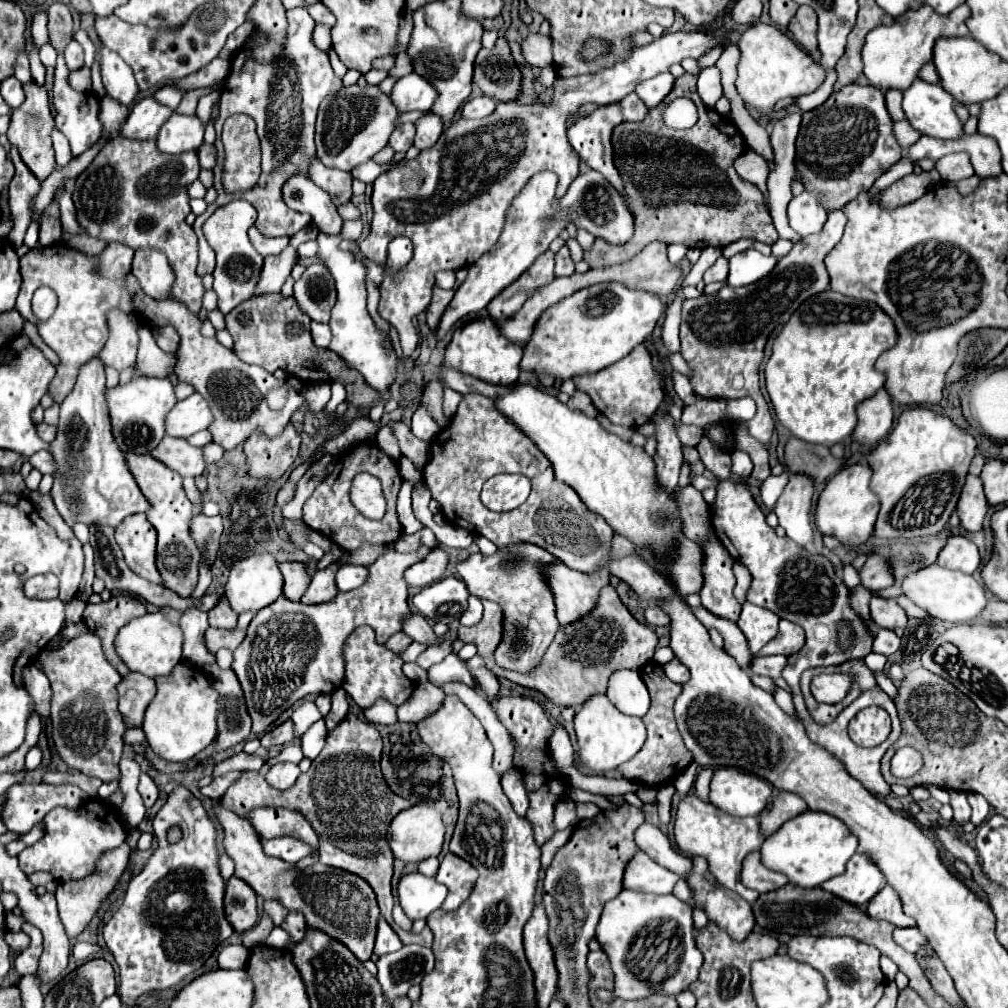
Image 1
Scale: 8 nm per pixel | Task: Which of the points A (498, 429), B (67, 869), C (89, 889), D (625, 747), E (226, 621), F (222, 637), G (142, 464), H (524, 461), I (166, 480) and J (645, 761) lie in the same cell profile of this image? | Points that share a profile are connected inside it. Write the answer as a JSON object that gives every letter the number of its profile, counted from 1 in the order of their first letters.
{"A":1,"B":2,"C":3,"D":4,"E":5,"F":6,"G":7,"H":1,"I":7,"J":8}

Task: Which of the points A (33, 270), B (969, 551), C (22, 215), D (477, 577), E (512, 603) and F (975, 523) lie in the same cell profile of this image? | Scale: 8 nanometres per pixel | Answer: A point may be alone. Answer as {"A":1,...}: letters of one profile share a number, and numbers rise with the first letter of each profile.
{"A":1,"B":2,"C":3,"D":4,"E":4,"F":5}

